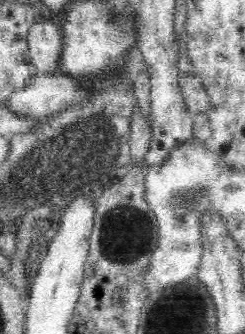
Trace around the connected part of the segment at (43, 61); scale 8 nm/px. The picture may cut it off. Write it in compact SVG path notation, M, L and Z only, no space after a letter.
M57 21L34 23L28 30L26 40L30 60L38 71L52 73L58 68L64 31Z

